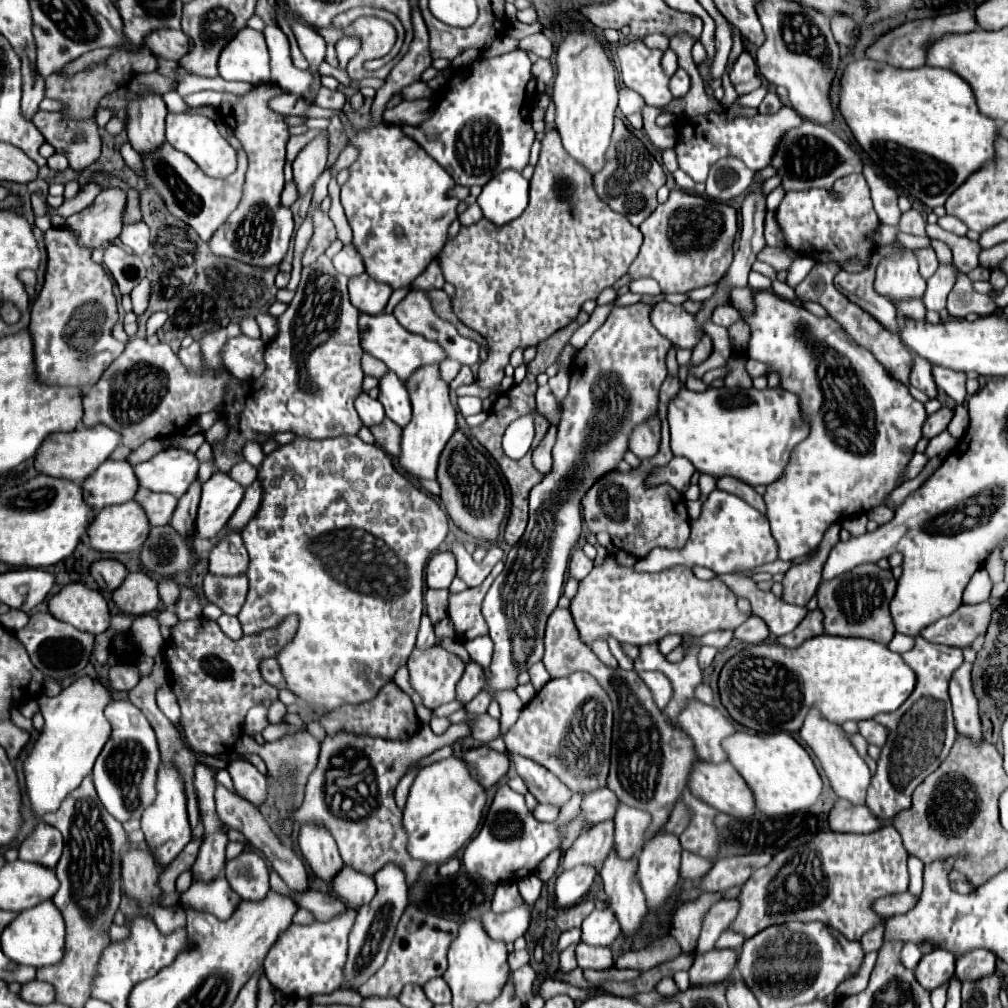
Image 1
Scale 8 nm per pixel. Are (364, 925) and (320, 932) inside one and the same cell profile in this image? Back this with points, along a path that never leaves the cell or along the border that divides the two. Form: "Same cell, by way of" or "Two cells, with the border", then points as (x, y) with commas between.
Two cells, with the border (341, 988), (341, 986), (343, 986), (345, 982), (344, 970), (348, 954), (349, 934), (352, 930), (352, 927), (354, 926), (357, 910)

